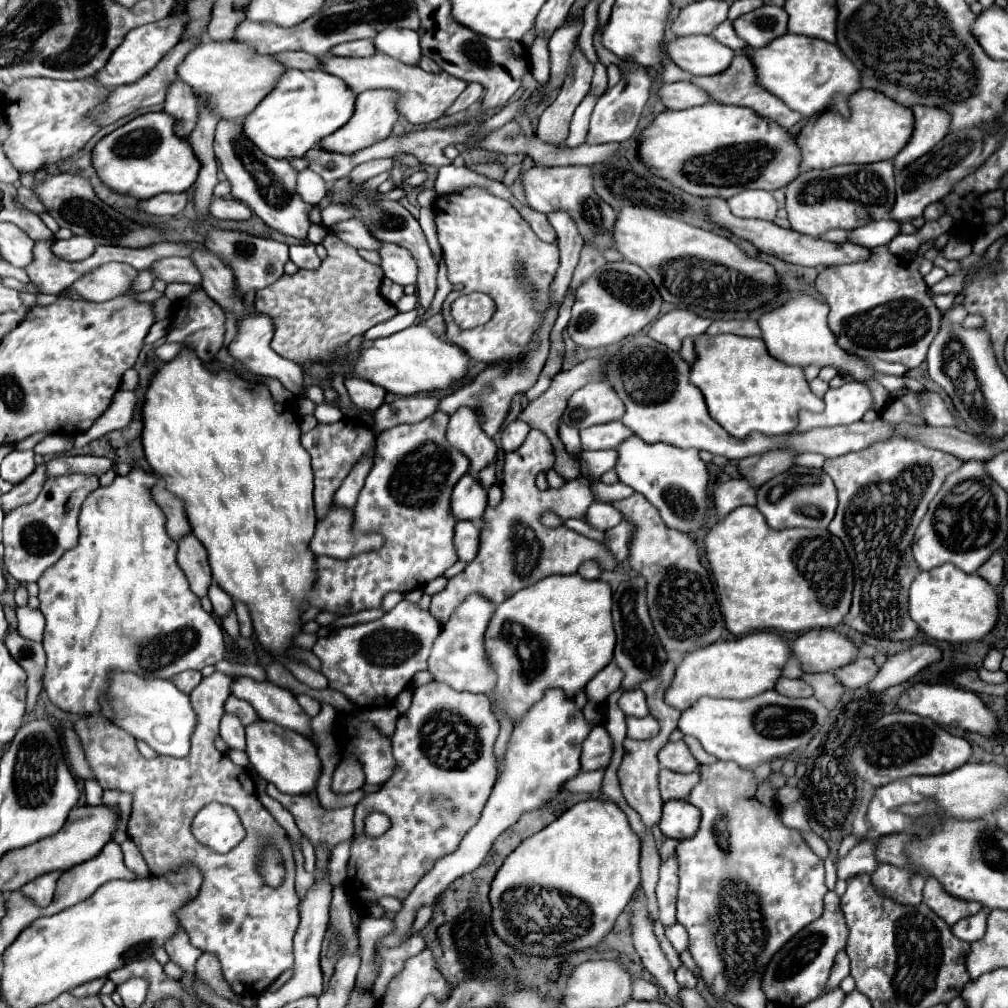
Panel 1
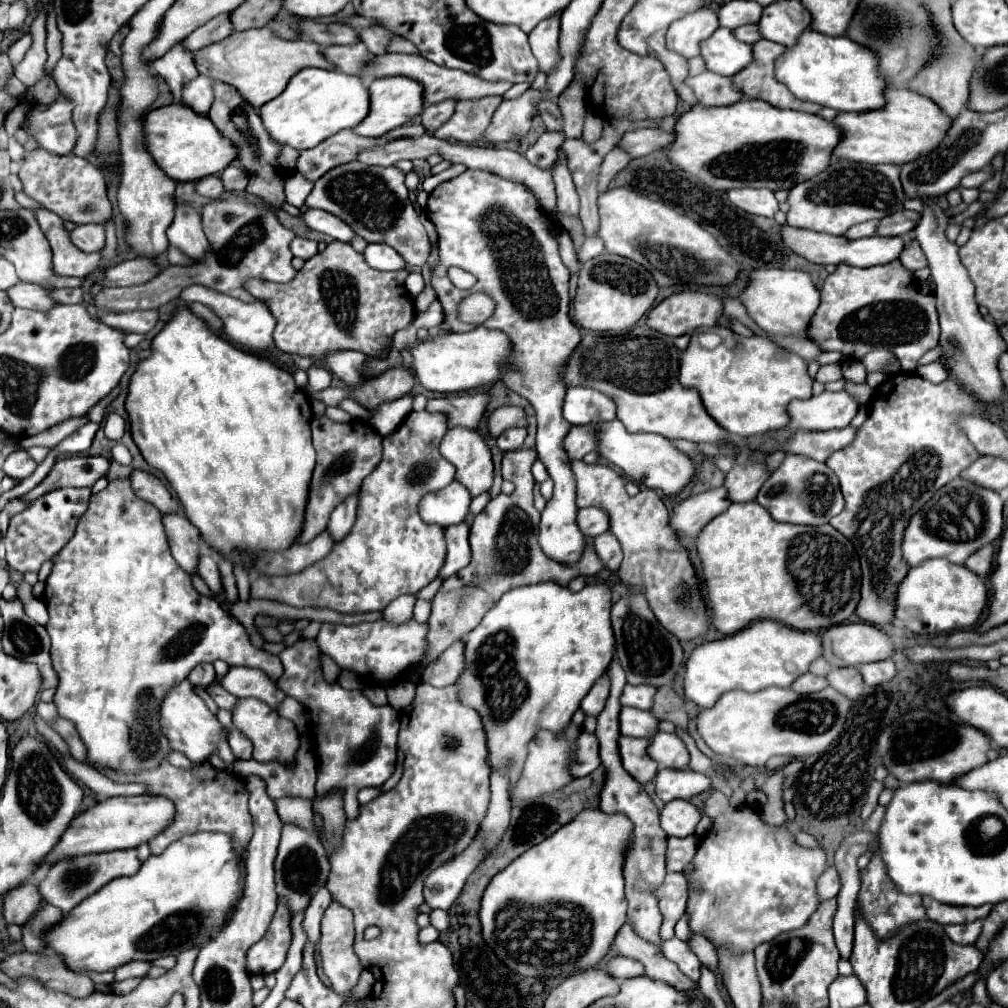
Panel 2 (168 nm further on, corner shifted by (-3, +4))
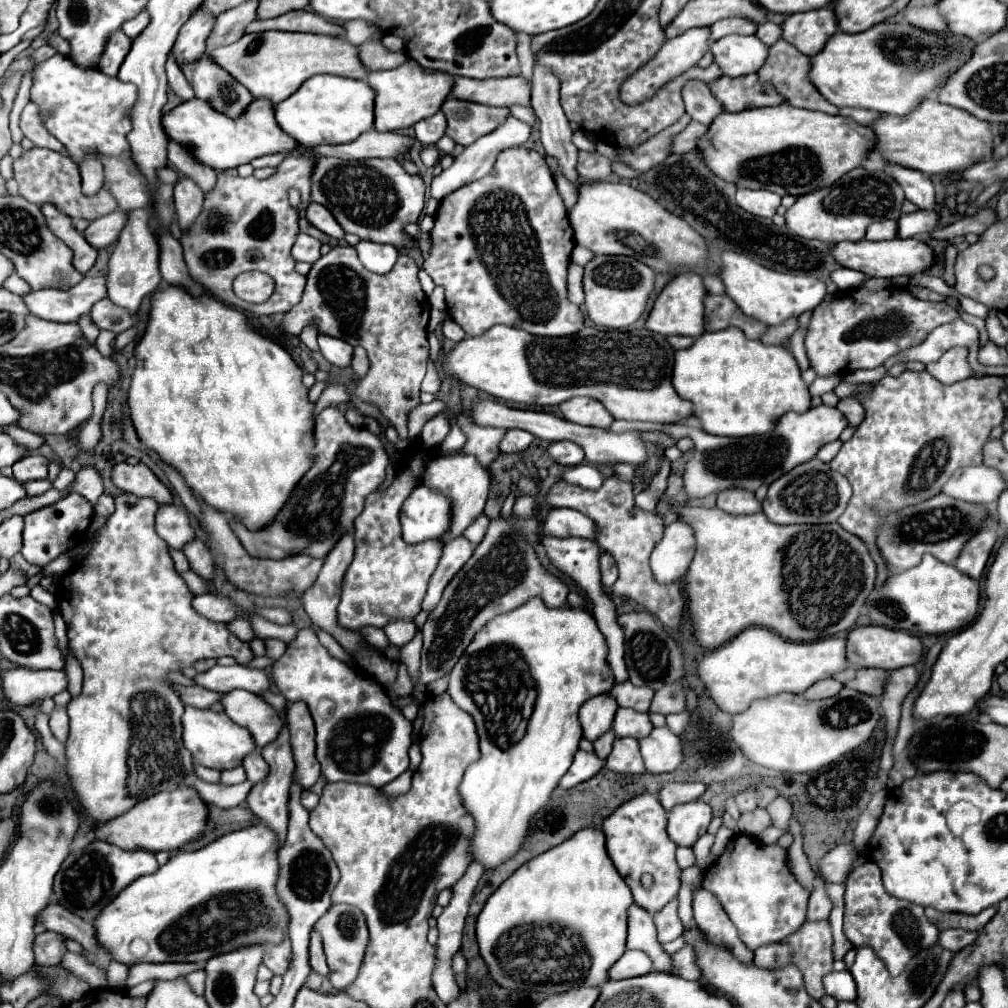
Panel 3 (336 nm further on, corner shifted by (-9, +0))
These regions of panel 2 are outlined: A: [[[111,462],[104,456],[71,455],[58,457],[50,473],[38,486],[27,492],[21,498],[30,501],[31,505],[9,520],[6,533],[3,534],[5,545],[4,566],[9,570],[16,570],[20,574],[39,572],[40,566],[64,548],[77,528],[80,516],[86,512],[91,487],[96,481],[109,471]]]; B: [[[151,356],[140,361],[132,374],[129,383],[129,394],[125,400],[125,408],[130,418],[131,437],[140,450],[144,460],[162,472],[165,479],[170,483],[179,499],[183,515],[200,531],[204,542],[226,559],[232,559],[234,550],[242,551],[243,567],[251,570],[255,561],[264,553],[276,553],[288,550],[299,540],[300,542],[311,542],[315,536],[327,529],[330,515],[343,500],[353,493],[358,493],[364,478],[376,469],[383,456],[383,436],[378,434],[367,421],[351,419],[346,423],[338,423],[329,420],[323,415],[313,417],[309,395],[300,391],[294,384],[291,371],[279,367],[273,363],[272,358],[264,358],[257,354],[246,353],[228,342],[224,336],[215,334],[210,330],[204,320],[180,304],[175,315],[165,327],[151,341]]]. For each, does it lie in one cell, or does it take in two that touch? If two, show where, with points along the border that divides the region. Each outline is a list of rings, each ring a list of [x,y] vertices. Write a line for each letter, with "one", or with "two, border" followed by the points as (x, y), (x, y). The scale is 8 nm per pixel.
A: two, border (90, 487), (62, 486), (42, 493), (31, 503)
B: two, border (313, 417), (310, 421), (311, 436), (316, 458), (308, 483), (304, 522), (298, 539)

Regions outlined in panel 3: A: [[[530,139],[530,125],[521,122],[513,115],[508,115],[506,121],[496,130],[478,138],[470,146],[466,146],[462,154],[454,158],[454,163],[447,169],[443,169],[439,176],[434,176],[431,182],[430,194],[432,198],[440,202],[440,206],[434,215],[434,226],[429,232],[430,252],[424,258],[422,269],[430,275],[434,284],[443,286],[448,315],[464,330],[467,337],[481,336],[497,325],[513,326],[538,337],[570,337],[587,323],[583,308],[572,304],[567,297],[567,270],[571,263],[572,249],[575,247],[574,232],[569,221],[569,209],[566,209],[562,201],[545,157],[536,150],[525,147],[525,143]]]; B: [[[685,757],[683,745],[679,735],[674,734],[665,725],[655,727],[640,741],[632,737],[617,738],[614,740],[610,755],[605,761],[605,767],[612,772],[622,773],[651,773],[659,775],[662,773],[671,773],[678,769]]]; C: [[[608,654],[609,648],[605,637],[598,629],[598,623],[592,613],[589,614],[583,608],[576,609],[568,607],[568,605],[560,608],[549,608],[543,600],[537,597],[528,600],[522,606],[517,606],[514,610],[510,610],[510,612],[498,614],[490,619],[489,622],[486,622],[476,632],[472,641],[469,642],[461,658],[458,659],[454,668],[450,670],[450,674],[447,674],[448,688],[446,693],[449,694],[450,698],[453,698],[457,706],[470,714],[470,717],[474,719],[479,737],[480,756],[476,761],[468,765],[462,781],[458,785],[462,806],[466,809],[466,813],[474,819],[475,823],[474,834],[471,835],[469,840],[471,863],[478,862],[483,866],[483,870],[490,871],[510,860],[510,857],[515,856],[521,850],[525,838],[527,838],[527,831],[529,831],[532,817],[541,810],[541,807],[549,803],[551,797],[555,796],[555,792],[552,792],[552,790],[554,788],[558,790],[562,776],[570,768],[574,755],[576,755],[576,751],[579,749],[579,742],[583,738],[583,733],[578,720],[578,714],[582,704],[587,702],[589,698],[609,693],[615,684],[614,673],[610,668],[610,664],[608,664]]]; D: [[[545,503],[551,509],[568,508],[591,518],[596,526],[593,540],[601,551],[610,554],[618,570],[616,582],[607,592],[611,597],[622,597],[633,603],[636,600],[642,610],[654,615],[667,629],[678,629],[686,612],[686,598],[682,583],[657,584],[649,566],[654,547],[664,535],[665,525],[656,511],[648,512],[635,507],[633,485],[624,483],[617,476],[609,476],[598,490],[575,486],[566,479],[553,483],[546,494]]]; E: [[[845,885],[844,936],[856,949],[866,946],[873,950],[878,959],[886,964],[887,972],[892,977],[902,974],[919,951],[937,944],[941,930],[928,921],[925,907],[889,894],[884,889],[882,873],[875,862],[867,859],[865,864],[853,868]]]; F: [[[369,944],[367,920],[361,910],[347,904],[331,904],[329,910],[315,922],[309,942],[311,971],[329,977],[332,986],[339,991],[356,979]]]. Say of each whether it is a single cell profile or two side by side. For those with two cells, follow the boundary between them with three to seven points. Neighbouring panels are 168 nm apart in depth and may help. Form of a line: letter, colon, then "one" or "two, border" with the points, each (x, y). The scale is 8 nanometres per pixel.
A: two, border (524, 145), (503, 149), (495, 157), (490, 171), (451, 191), (440, 202)
B: two, border (639, 741), (639, 752), (646, 772)
C: one
D: one
E: one
F: two, border (312, 932), (315, 932), (321, 941), (329, 976)

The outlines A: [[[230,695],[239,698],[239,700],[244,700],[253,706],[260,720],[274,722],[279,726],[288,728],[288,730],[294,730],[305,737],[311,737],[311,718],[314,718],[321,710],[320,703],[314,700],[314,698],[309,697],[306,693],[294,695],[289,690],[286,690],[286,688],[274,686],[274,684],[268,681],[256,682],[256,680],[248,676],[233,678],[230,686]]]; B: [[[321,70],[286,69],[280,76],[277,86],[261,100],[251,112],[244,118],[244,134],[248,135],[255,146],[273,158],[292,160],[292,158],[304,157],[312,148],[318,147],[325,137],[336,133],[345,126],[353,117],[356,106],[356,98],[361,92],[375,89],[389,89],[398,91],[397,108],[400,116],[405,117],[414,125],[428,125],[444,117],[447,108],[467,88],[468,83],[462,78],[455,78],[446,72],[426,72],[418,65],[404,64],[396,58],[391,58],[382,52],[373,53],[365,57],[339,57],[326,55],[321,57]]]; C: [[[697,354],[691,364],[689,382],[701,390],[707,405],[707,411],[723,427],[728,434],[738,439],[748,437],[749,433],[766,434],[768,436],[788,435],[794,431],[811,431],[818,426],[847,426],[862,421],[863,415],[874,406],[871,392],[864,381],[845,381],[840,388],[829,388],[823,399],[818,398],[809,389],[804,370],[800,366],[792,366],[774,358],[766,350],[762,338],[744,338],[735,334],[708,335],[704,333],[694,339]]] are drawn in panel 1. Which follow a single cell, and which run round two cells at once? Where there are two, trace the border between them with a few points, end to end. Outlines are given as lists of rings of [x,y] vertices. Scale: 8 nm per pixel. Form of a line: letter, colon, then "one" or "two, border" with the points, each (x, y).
A: two, border (296, 695), (296, 702), (311, 717)
B: two, border (321, 69), (336, 75), (356, 95)
C: two, border (822, 399), (824, 406), (820, 411), (801, 409), (798, 412), (796, 430)

